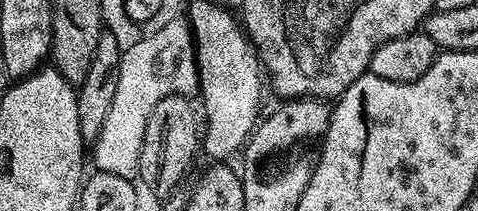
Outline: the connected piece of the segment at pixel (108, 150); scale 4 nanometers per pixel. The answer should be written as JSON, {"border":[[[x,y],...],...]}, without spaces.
{"border":[[[178,17],[150,35],[144,35],[139,44],[121,52],[119,84],[103,132],[99,132],[91,146],[91,162],[98,171],[133,180],[138,177],[140,149],[144,130],[152,109],[164,97],[192,95],[198,89],[197,48],[193,44],[193,27],[184,17]]]}

